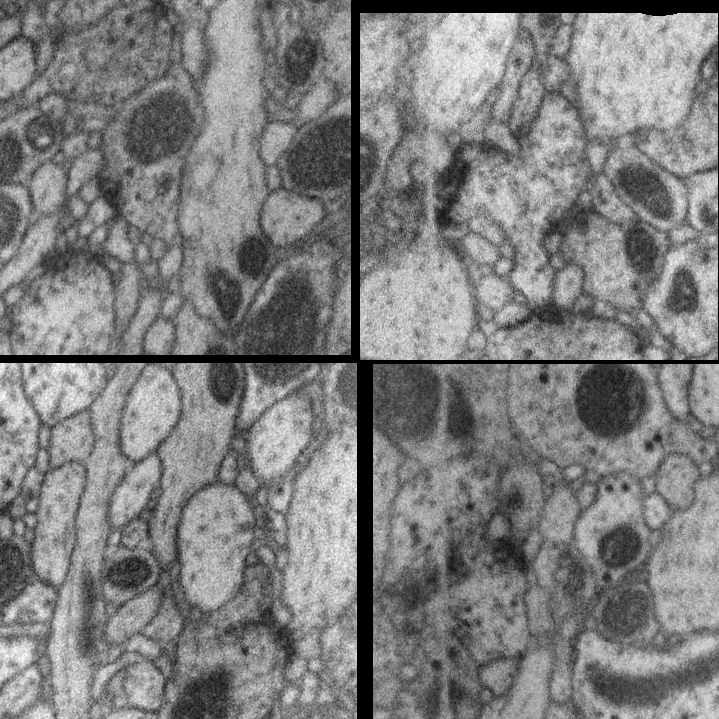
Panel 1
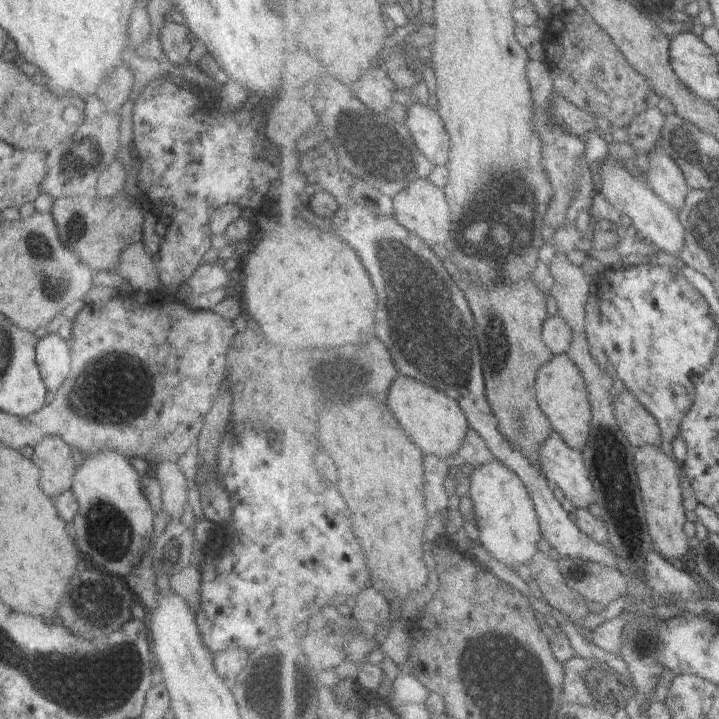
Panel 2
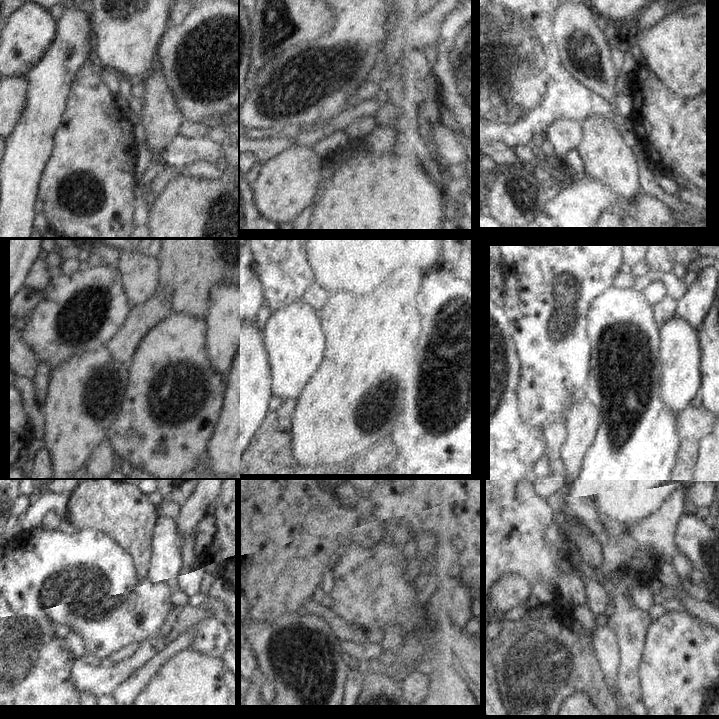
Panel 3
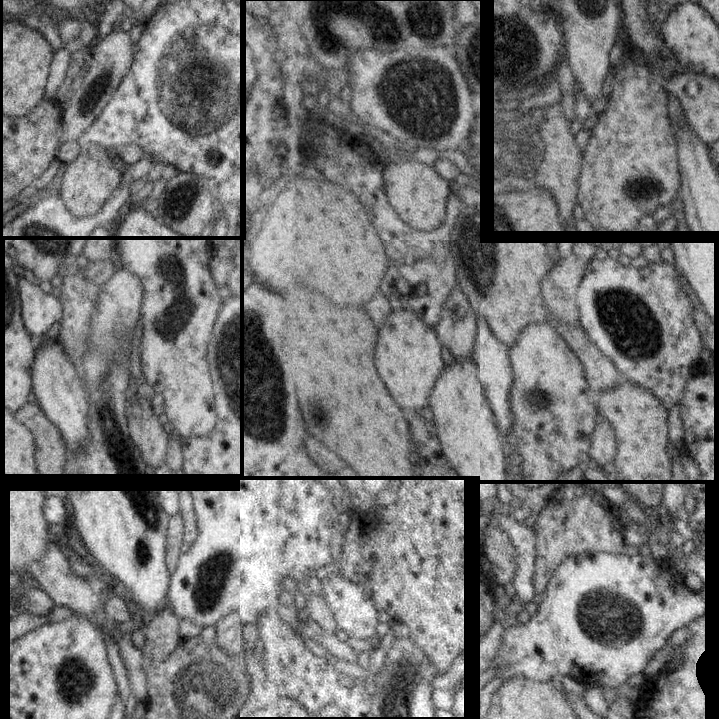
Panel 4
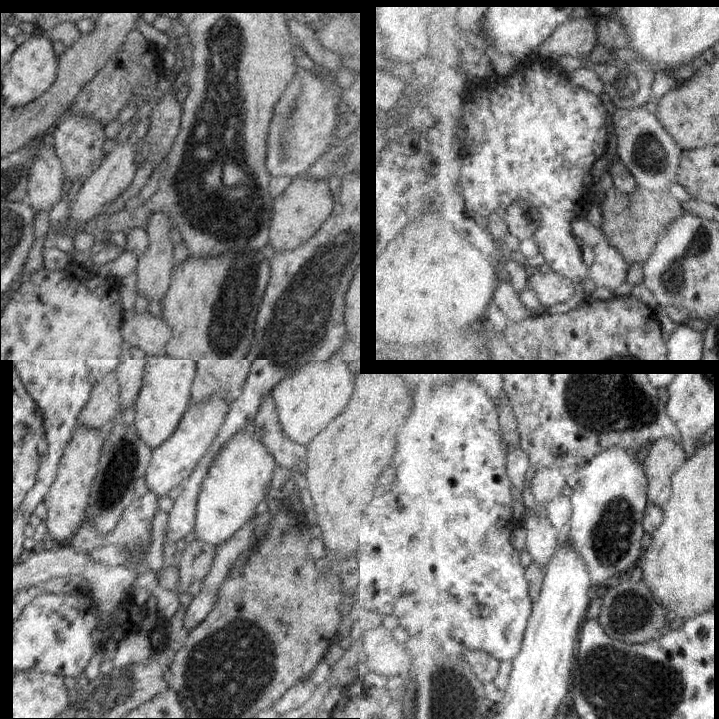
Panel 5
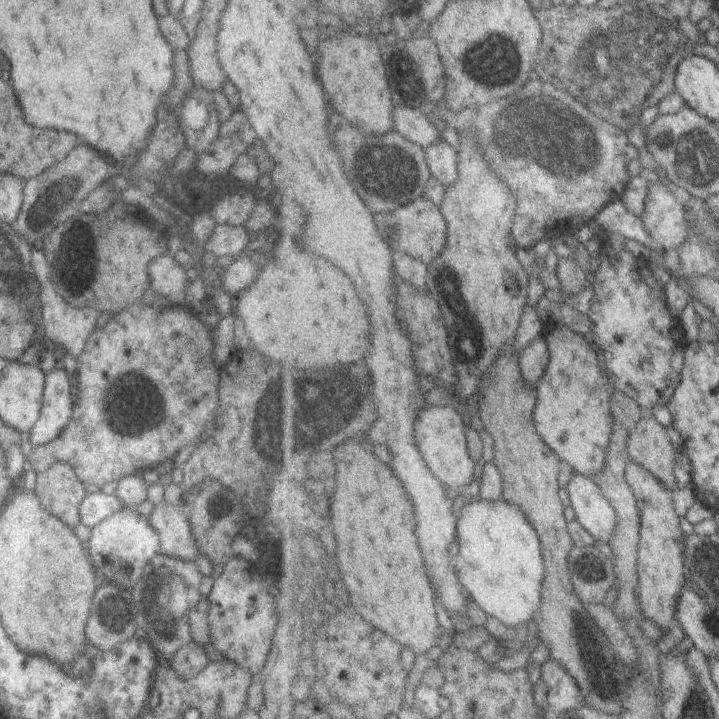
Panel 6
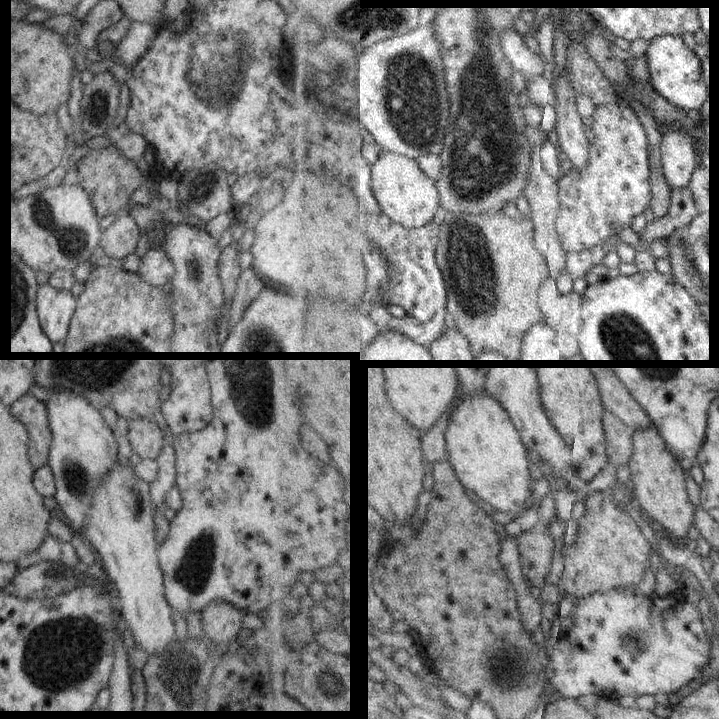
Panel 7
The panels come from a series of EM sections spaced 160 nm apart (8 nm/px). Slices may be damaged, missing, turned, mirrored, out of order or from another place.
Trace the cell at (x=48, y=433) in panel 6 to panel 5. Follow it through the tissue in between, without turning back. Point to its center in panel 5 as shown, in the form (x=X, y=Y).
(x=687, y=349)

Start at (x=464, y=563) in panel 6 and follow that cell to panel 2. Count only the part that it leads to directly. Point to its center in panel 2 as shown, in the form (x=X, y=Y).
(x=509, y=532)

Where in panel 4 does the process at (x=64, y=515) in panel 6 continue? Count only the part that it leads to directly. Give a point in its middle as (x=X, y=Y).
(x=48, y=454)

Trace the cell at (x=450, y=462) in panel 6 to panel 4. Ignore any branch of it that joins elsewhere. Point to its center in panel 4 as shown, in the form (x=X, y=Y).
(x=408, y=357)

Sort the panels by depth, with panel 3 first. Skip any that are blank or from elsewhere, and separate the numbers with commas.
3, 4, 7, 5, 2, 1, 6

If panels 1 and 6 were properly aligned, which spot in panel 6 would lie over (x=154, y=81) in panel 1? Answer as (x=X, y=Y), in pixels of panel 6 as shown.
(x=555, y=86)

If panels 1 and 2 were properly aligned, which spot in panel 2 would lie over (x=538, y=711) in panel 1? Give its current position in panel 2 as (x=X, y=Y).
(x=193, y=707)

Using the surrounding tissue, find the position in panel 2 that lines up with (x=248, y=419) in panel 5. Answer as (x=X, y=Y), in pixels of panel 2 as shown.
(x=483, y=421)

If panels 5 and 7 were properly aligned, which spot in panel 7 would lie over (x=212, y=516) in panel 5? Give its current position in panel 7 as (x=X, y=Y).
(x=527, y=515)

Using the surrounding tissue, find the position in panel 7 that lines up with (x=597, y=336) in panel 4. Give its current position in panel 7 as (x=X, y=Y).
(x=592, y=353)

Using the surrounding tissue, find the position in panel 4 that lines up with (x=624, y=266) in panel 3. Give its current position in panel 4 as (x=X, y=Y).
(x=97, y=252)

